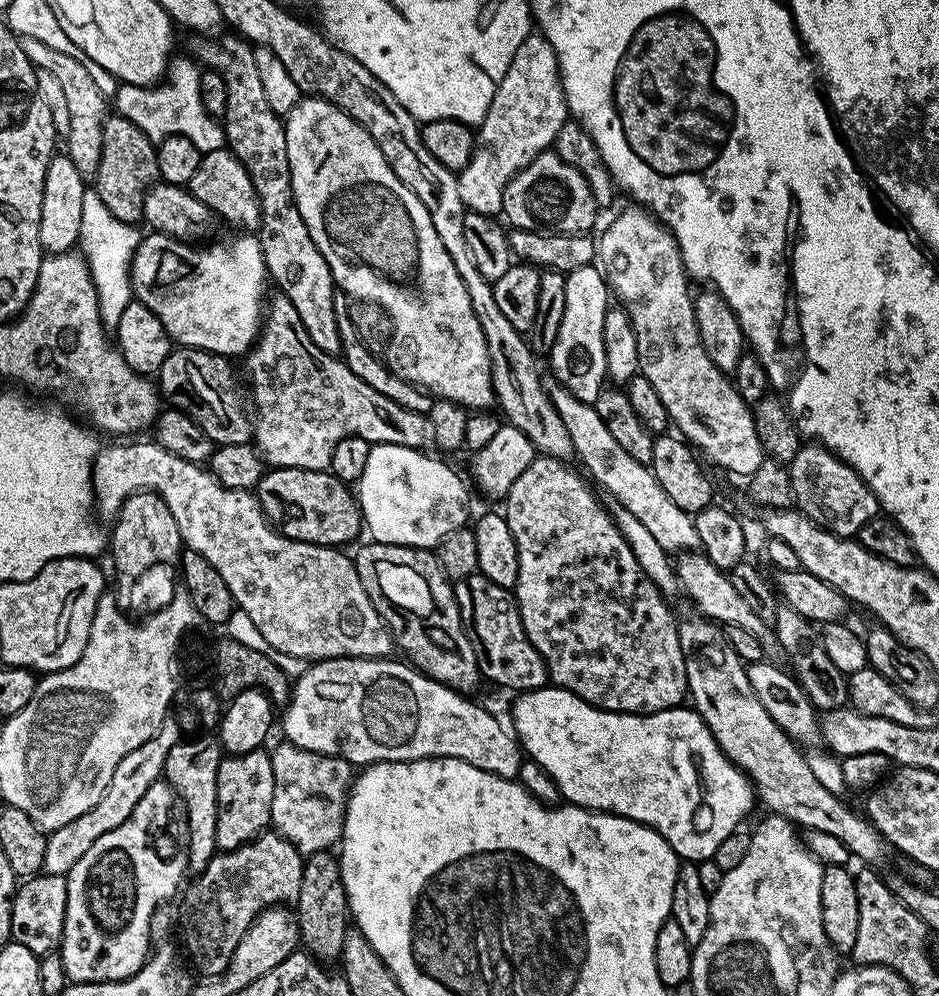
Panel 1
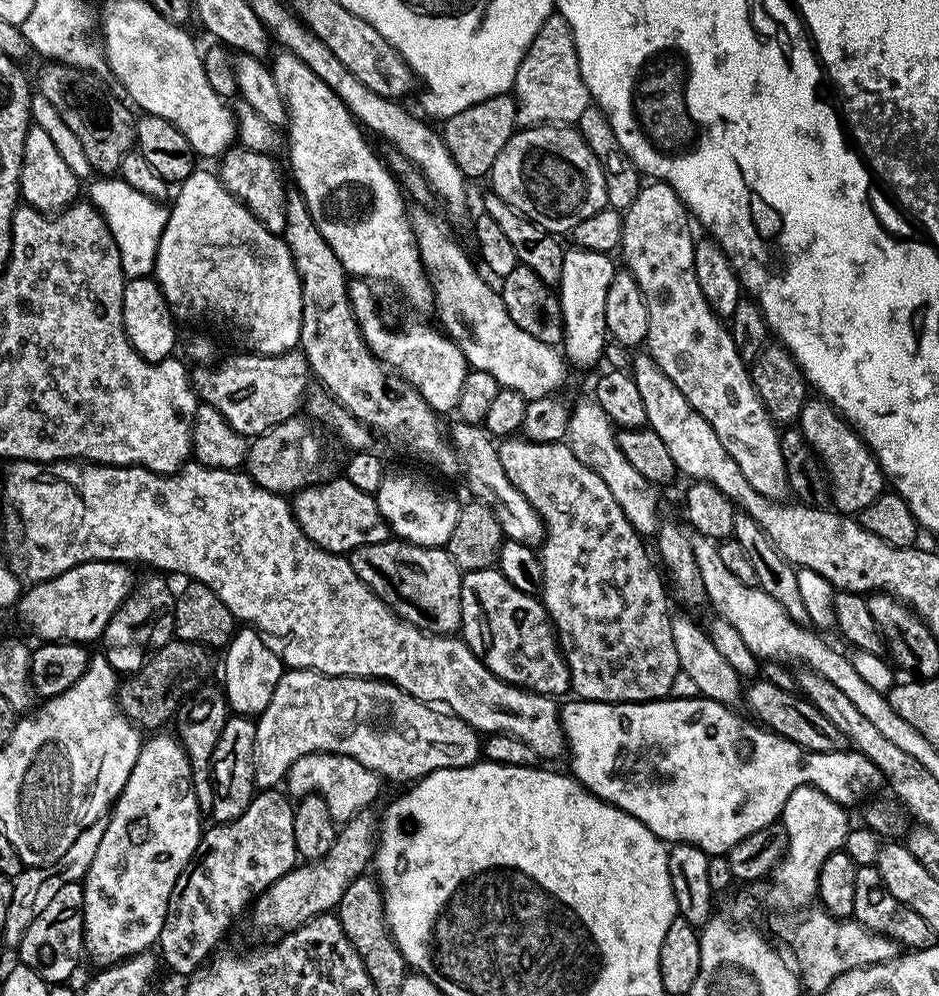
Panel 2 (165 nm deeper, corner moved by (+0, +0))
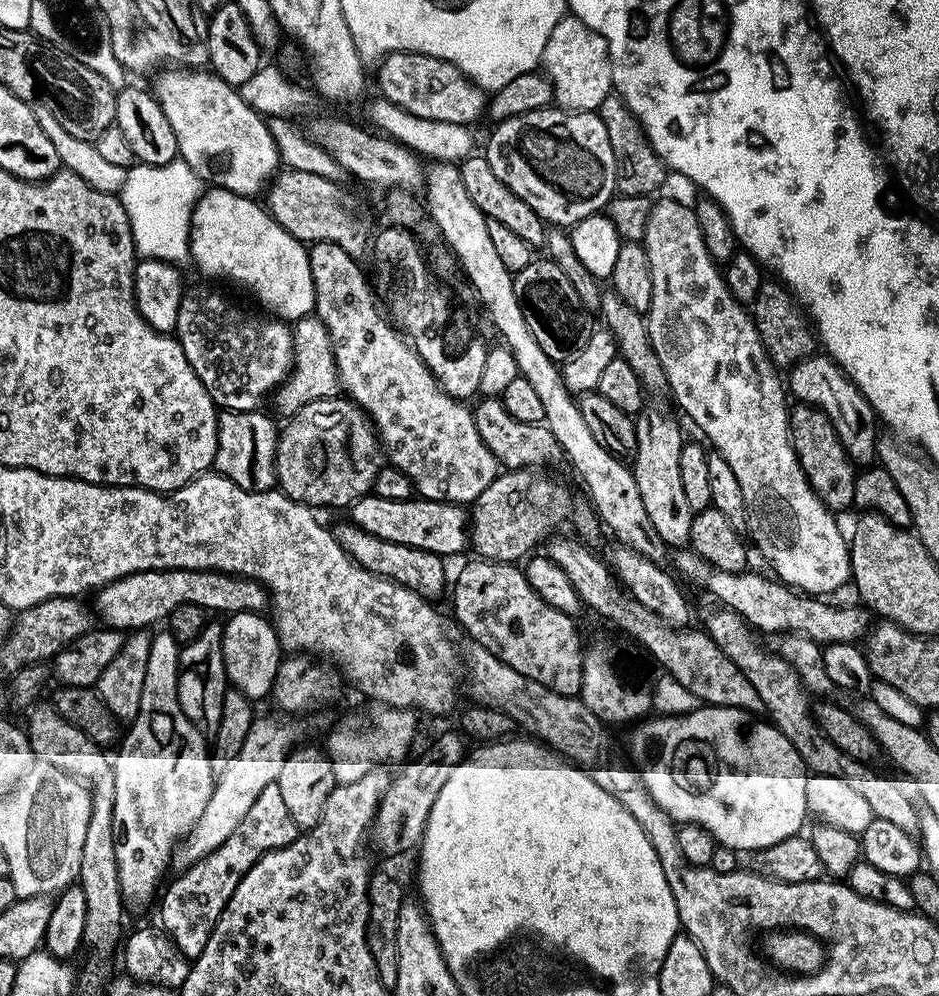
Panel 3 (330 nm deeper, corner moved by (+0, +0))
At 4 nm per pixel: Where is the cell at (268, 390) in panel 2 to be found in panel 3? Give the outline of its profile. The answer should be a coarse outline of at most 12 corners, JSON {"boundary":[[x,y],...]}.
{"boundary":[[295,321],[292,366],[274,392],[291,418],[340,391],[326,326]]}

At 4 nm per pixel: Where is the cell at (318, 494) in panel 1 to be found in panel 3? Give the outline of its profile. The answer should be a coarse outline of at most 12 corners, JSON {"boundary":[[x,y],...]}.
{"boundary":[[369,494],[351,523],[386,542],[456,556],[470,544],[458,504]]}

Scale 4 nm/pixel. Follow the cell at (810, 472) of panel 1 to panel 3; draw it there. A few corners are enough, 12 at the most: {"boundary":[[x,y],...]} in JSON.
{"boundary":[[827,354],[786,372],[793,401],[825,412],[857,469],[877,463],[878,417]]}

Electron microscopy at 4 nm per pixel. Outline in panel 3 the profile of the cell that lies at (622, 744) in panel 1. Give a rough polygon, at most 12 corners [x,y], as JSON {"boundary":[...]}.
{"boundary":[[736,708],[629,731],[654,802],[737,854],[797,835],[798,750]]}

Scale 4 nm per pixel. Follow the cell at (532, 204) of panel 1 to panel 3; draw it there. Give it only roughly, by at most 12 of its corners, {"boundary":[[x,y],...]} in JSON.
{"boundary":[[596,112],[495,125],[494,174],[544,219],[603,213],[616,163]]}

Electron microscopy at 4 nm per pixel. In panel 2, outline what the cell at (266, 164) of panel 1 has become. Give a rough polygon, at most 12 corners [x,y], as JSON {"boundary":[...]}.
{"boundary":[[298,194],[282,239],[298,348],[319,387],[390,447],[459,477],[441,417],[381,364],[350,277]]}

